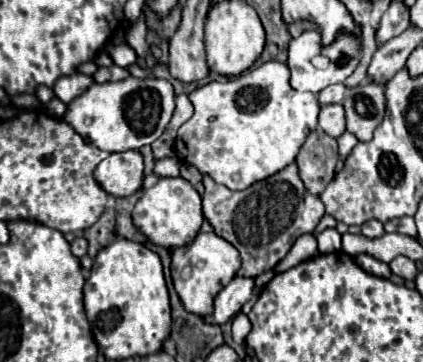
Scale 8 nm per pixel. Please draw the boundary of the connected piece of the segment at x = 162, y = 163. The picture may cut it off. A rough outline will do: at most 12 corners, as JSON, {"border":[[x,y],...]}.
{"border":[[174,156],[156,160],[156,176],[178,176],[180,162]]}

